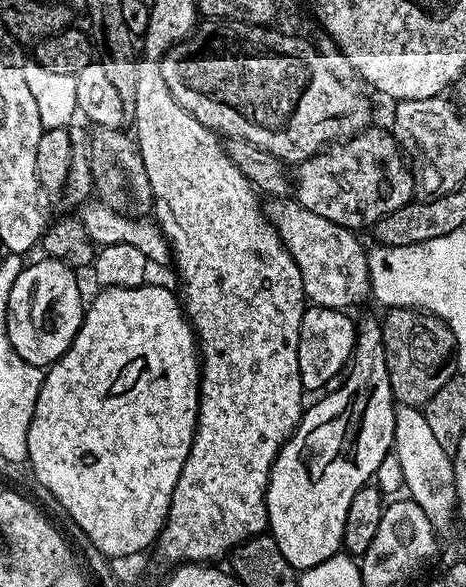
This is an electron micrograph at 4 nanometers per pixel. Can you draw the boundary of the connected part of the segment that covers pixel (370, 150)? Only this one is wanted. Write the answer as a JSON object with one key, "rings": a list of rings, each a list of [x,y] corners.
{"rings":[[[368,127],[363,130],[357,137],[348,137],[346,141],[340,141],[326,149],[323,152],[313,155],[308,161],[298,162],[296,172],[293,177],[293,197],[300,205],[305,206],[309,211],[313,211],[313,215],[321,215],[321,219],[329,219],[333,223],[337,223],[341,227],[352,231],[359,231],[362,225],[367,227],[375,226],[382,217],[389,216],[393,211],[397,211],[401,207],[405,207],[416,196],[415,192],[415,177],[411,174],[411,166],[408,158],[405,156],[399,144],[395,141],[395,134],[391,132],[390,128],[383,127],[383,129],[375,129],[376,127]]]}

